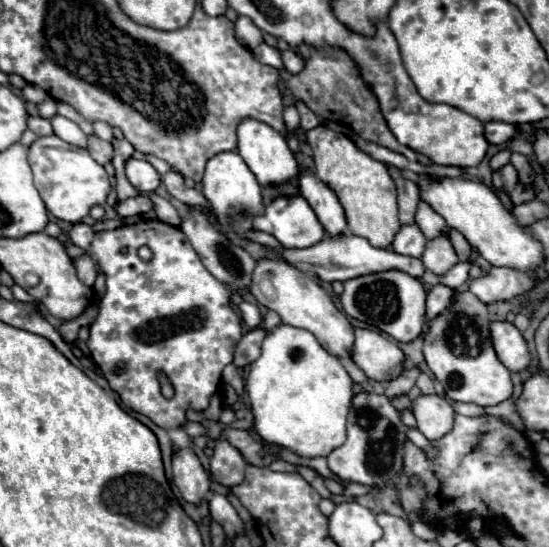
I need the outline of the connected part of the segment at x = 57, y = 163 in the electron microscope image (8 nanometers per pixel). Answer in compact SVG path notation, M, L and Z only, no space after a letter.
M41 136L37 138L27 152L31 164L35 186L47 206L47 210L65 222L81 222L95 204L105 204L105 198L111 190L109 176L101 164L97 164L87 150L63 142L59 136Z

